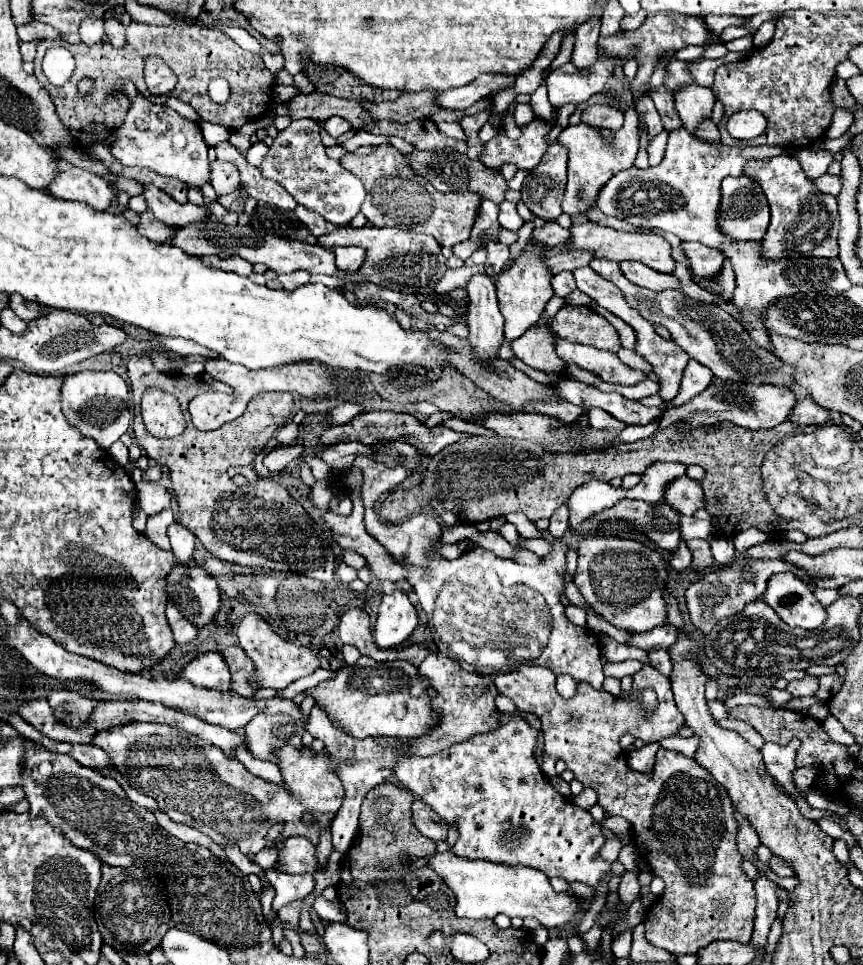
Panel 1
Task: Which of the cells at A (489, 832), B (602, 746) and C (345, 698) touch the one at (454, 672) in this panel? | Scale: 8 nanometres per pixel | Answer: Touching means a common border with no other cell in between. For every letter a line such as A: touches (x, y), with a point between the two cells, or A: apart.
A: touches (457, 743)
B: touches (495, 684)
C: touches (435, 725)

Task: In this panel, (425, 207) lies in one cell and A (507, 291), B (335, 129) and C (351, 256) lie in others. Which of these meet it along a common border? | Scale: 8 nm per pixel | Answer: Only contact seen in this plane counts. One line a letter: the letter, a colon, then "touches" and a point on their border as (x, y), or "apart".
A: apart
B: apart
C: apart

